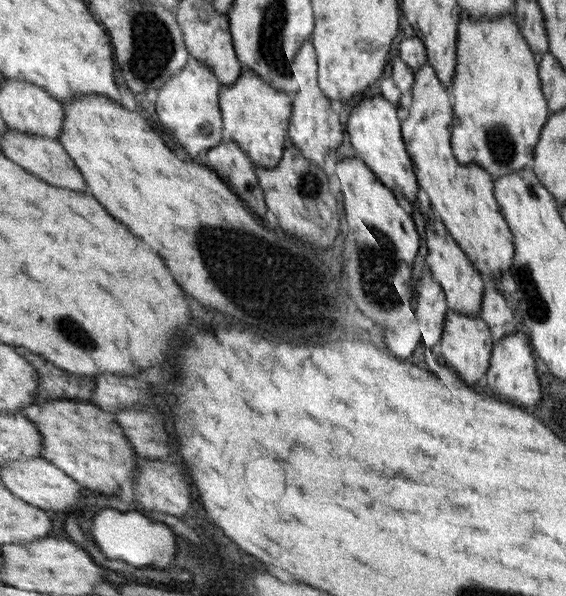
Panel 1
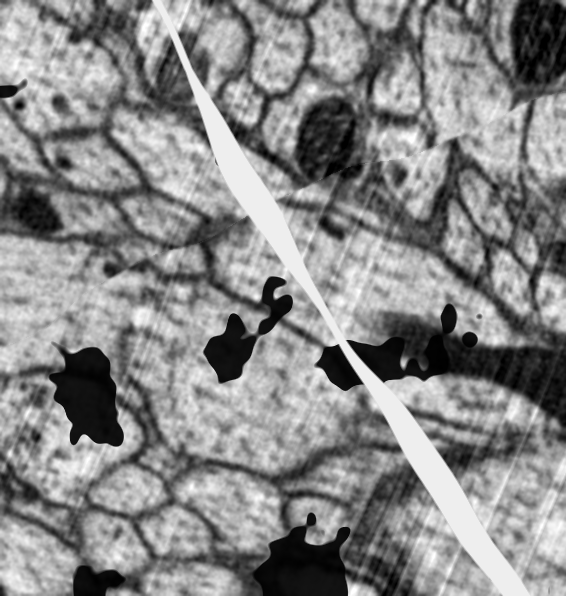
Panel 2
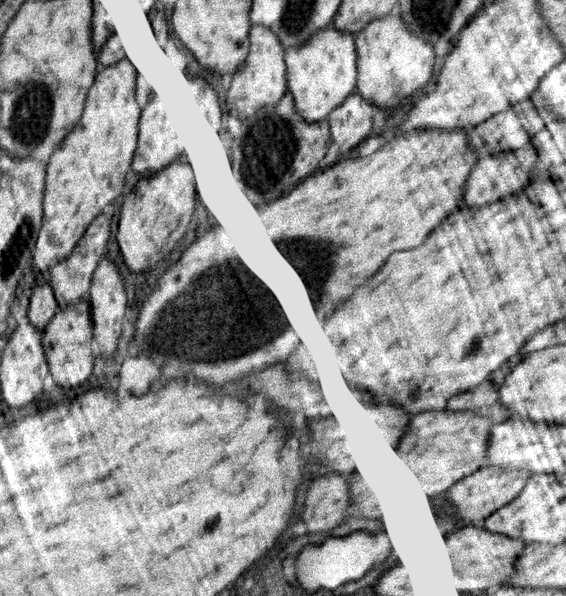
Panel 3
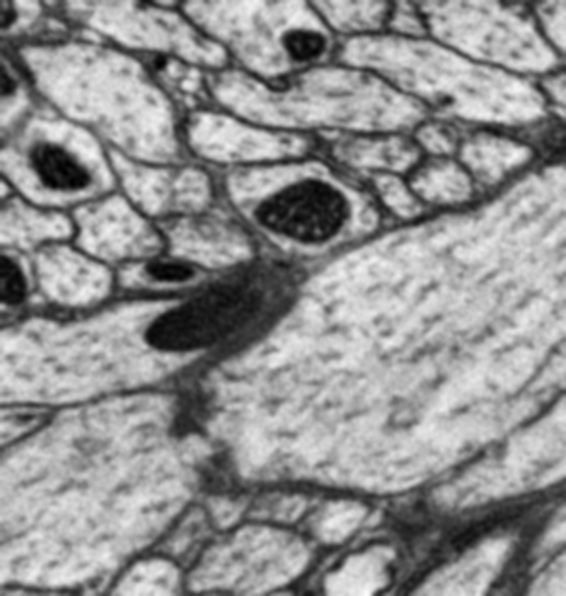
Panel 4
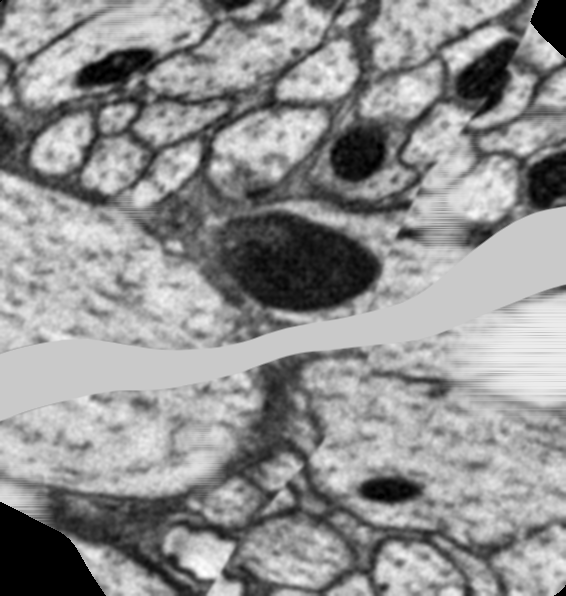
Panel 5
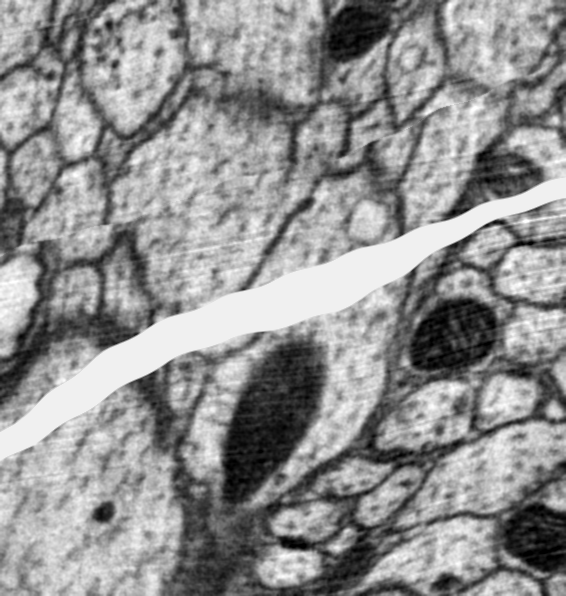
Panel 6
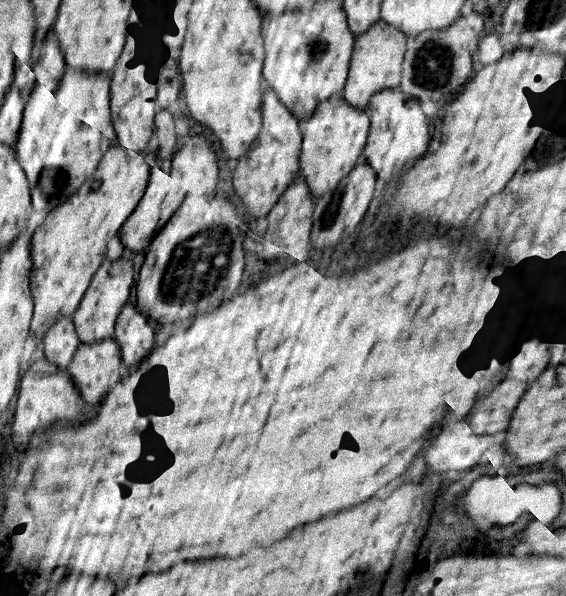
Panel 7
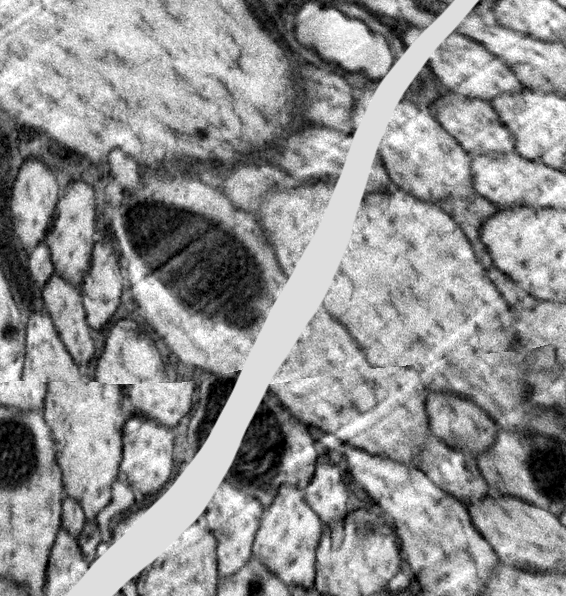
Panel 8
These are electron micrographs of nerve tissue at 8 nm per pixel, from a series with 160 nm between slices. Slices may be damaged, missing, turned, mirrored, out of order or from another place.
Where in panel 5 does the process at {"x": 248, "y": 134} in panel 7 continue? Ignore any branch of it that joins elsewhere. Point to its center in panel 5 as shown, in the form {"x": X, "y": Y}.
{"x": 420, "y": 9}

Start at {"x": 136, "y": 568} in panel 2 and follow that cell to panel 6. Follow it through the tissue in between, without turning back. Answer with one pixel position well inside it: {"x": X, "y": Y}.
{"x": 20, "y": 105}

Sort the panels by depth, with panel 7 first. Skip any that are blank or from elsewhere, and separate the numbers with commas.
7, 4, 1, 5, 3, 8, 6, 2

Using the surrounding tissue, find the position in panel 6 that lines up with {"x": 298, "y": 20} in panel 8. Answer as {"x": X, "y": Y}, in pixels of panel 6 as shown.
{"x": 12, "y": 303}

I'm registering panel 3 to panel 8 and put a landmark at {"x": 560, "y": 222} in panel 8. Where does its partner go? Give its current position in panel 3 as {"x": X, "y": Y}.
{"x": 551, "y": 428}

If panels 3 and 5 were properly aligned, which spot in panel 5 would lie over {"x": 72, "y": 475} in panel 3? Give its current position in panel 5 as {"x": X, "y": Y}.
{"x": 32, "y": 252}

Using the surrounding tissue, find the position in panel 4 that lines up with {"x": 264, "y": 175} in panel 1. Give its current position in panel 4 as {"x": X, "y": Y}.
{"x": 157, "y": 244}

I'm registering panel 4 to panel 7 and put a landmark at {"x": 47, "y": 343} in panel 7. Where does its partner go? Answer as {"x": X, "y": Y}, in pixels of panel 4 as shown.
{"x": 452, "y": 138}

